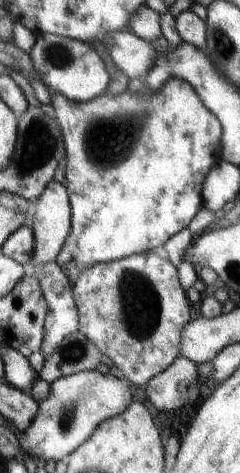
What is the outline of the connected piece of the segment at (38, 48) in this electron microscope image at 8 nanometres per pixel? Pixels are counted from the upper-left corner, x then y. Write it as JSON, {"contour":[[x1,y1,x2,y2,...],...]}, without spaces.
{"contour":[[37,34,29,52,40,81,65,95,70,101,82,103,107,92,111,77,102,57,85,41,65,38,56,34]]}

